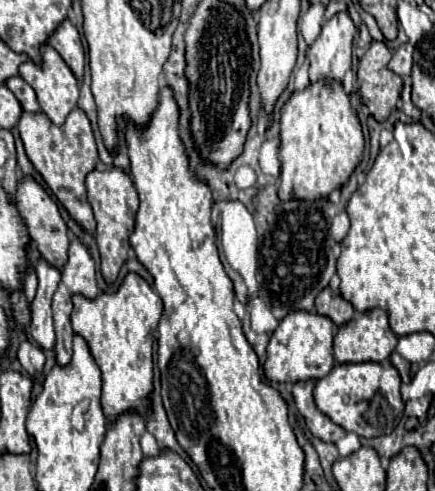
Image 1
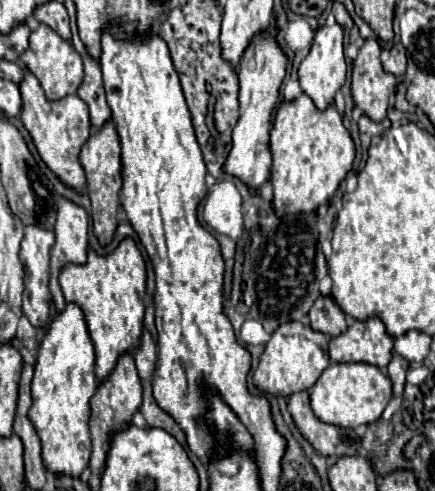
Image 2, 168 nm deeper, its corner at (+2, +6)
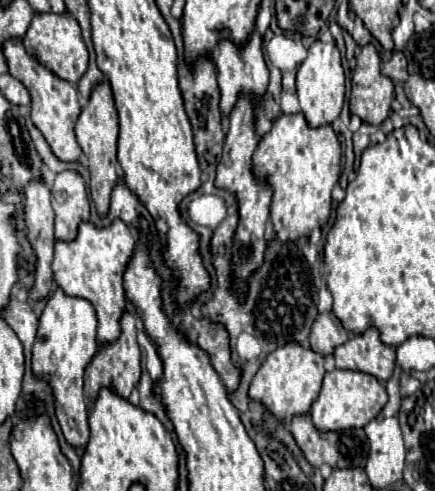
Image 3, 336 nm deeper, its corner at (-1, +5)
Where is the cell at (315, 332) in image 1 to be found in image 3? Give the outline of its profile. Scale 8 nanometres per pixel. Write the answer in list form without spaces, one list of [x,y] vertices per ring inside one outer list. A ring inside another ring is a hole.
[[[288,343],[284,347],[278,347],[274,353],[266,357],[260,371],[254,375],[250,383],[248,397],[252,401],[262,403],[280,421],[288,423],[292,417],[310,411],[312,403],[320,393],[322,377],[324,377],[324,357],[310,349],[304,349],[302,345]]]

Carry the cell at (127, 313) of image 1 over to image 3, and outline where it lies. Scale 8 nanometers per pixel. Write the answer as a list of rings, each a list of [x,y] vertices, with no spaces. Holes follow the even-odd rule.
[[[116,219],[108,227],[96,227],[90,221],[82,221],[78,225],[78,235],[72,241],[56,241],[54,245],[54,281],[64,289],[66,295],[88,299],[98,315],[98,343],[112,343],[120,335],[120,317],[126,309],[132,309],[126,301],[122,275],[134,253],[136,237],[132,229]]]

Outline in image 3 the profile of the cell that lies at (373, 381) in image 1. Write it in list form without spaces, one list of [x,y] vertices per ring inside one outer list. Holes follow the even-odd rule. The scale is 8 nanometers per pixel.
[[[334,369],[324,375],[322,391],[310,409],[310,419],[314,427],[320,431],[344,431],[344,429],[364,427],[368,421],[376,419],[386,401],[388,395],[384,391],[384,385],[376,377],[360,371]]]

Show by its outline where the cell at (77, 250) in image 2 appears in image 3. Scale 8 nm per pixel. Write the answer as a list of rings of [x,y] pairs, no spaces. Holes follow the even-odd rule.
[[[78,171],[58,173],[52,183],[52,195],[52,207],[56,213],[56,239],[72,241],[80,221],[86,221],[90,215],[90,203],[82,175]]]

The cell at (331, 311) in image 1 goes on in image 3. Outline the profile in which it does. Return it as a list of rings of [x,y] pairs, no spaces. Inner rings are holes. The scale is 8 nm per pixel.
[[[334,313],[318,315],[310,333],[312,351],[326,357],[326,355],[332,355],[336,345],[342,345],[344,341],[348,341],[348,331],[342,327],[338,317]]]

